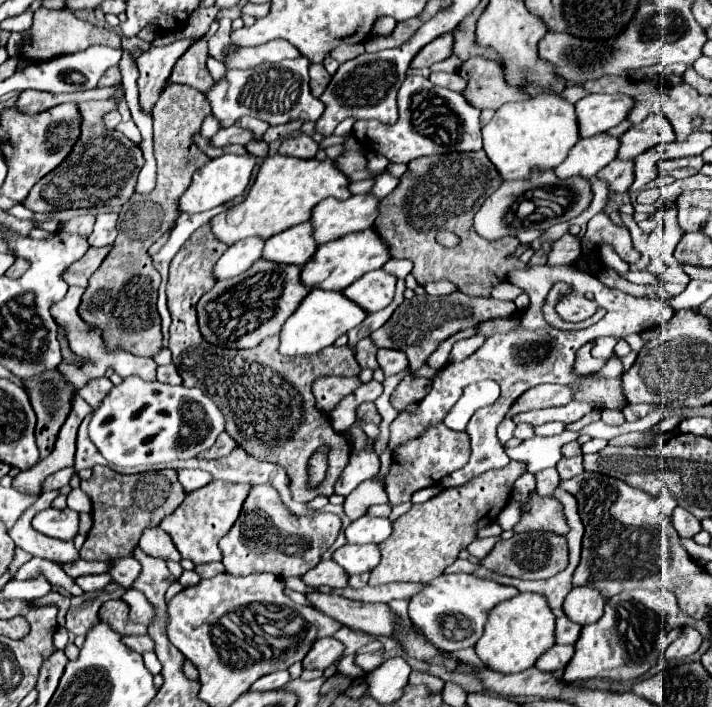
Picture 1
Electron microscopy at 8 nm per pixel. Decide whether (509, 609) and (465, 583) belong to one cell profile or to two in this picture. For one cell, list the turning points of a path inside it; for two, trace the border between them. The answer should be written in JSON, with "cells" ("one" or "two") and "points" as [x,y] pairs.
{"cells":"two","points":[[475,647],[478,640],[482,637],[488,614],[492,611],[492,608],[504,600],[514,598],[519,593]]}

